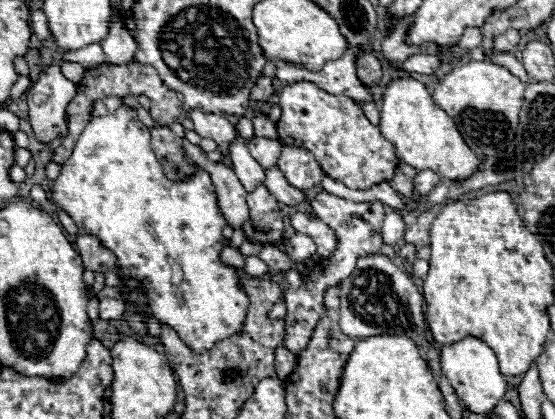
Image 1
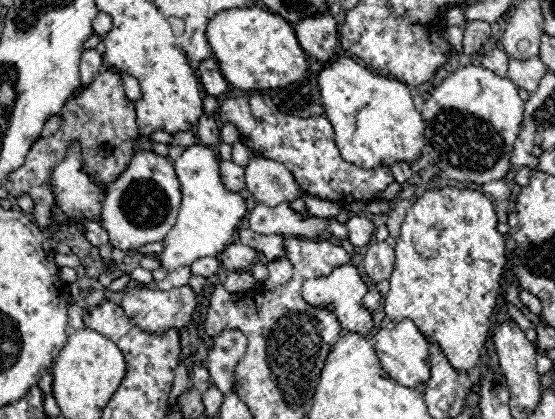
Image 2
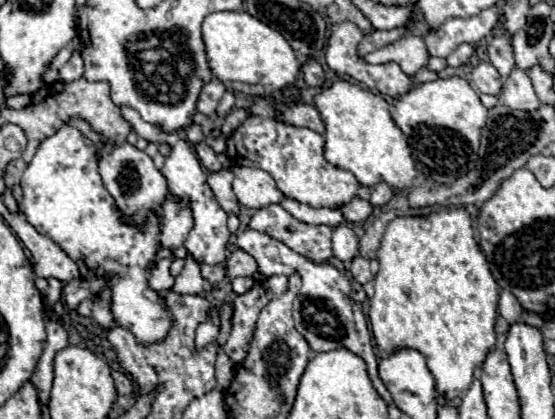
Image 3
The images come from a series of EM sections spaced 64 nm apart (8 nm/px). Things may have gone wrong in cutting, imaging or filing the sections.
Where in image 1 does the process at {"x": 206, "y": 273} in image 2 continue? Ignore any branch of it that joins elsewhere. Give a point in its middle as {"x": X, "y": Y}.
{"x": 273, "y": 258}

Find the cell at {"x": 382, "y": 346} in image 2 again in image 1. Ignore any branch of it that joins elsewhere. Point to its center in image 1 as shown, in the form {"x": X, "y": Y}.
{"x": 472, "y": 366}

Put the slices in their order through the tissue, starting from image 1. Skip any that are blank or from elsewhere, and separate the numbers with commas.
1, 3, 2

